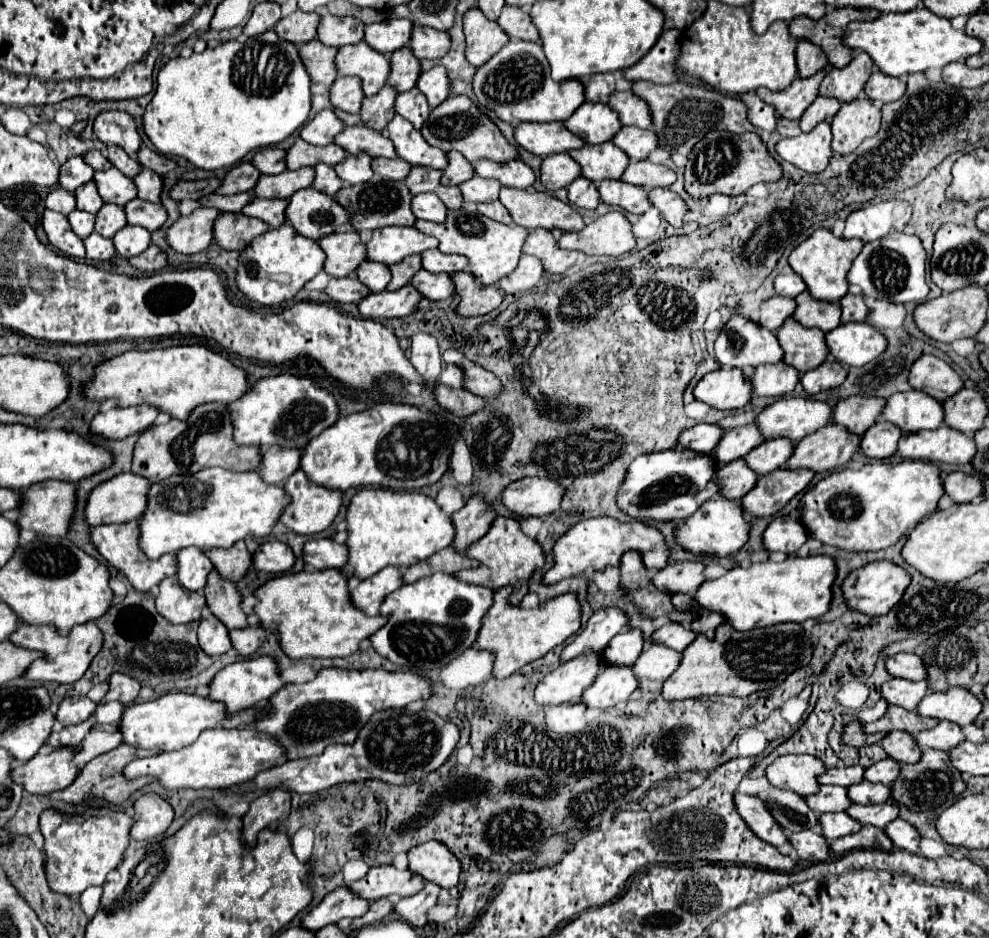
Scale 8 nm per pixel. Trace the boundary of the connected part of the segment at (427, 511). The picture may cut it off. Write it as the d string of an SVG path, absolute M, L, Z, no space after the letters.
M364 489L350 501L348 513L348 551L354 575L366 579L388 565L410 567L418 561L426 561L436 551L452 545L456 529L452 517L444 513L436 501L416 491L392 491L392 489Z

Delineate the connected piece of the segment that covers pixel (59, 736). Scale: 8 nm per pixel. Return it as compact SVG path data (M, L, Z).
M92 717L80 725L70 725L70 727L62 727L60 731L52 733L52 737L48 739L48 743L56 743L56 747L76 747L82 743L84 735L90 731L92 727Z

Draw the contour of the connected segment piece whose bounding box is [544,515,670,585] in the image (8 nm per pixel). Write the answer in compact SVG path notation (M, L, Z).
M608 515L580 521L576 527L572 527L572 531L568 531L564 537L560 537L556 541L556 545L554 545L554 561L556 563L550 571L546 571L544 583L552 585L552 583L558 583L568 577L582 575L588 567L594 571L600 571L606 565L618 565L620 557L626 551L640 551L646 567L652 573L664 569L668 565L668 557L670 557L670 549L666 545L666 539L654 525L648 525L642 521L622 523L622 521L608 517Z

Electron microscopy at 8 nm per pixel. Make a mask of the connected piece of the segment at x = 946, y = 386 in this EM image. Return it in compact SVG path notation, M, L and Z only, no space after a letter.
M922 355L912 365L908 381L914 389L920 389L942 401L956 395L964 387L960 375L944 359L938 359L934 355Z

